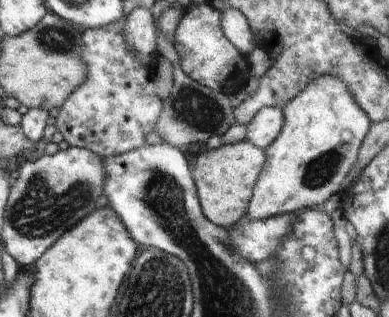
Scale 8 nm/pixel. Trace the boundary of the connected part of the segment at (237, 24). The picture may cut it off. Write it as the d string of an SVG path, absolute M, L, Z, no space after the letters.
M224 7L221 12L221 29L224 36L239 50L249 56L252 53L253 32L247 18L234 7Z

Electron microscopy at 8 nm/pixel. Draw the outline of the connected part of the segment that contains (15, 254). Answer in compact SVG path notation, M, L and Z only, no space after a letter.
M82 147L66 148L53 155L44 154L36 160L20 164L15 171L11 192L8 195L2 248L14 258L21 269L32 268L53 242L96 210L96 200L103 194L106 180L107 170L102 157Z

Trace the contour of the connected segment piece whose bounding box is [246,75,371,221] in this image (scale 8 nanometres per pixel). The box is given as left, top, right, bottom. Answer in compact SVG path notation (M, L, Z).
M330 75L311 82L282 110L284 124L275 141L264 149L266 162L249 199L246 220L322 209L332 194L340 193L371 125L349 88Z

